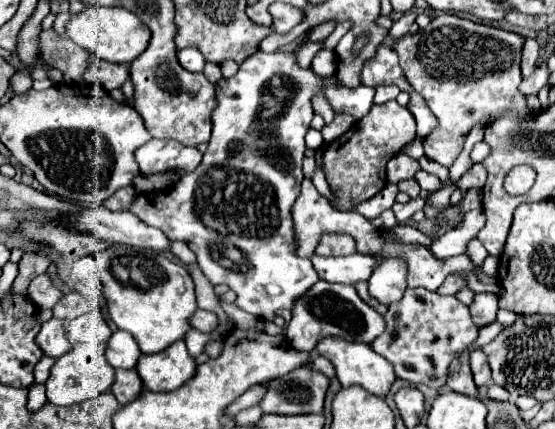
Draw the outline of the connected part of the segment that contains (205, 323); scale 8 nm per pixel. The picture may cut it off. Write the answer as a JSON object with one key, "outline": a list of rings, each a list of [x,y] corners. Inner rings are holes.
{"outline":[[[198,310],[194,316],[192,316],[192,326],[200,332],[212,332],[216,326],[218,326],[218,318],[214,312],[208,312],[208,310]]]}

